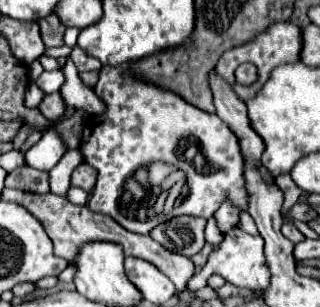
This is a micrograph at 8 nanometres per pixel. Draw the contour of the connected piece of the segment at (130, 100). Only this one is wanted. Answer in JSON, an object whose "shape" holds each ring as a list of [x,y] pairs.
{"shape":[[[110,67],[100,69],[96,95],[106,103],[106,111],[92,117],[92,123],[86,125],[80,139],[84,163],[98,171],[98,183],[90,195],[88,209],[112,217],[132,233],[146,235],[150,229],[150,215],[136,213],[134,205],[124,199],[124,183],[136,169],[152,165],[154,161],[164,161],[182,169],[190,193],[194,193],[194,199],[184,199],[180,207],[174,207],[172,215],[196,215],[208,219],[228,197],[236,207],[246,209],[248,201],[242,179],[242,155],[228,125],[218,115],[192,107],[174,93],[146,83],[128,83],[122,73],[124,71],[112,71]]]}

